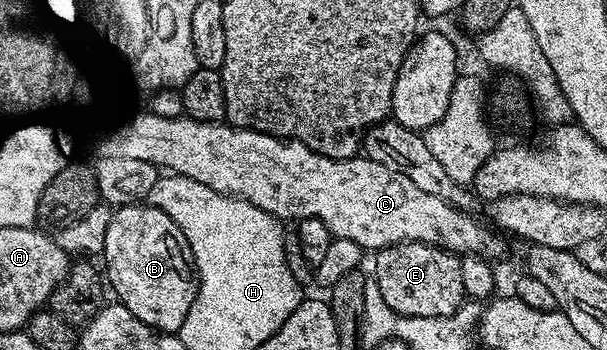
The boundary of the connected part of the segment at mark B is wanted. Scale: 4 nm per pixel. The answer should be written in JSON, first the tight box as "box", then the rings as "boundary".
{"box":[100,202,199,334],"boundary":[[[149,202],[121,205],[106,227],[100,256],[106,259],[104,276],[108,284],[110,279],[118,295],[115,297],[125,308],[132,310],[140,322],[163,334],[181,331],[198,294],[199,281],[188,242],[180,226],[176,226],[164,210],[153,208]]]}

